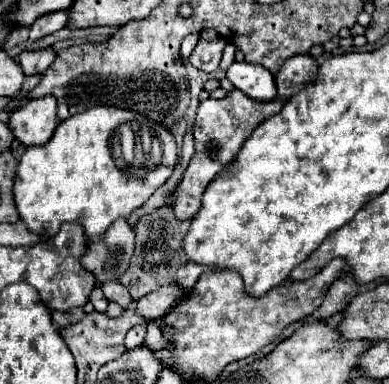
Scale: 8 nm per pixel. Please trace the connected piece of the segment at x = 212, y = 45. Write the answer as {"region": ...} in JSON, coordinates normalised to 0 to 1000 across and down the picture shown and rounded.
{"region":[[[555,102],[555,107],[509,107],[504,128],[494,133],[494,143],[483,148],[483,159],[504,174],[519,180],[530,190],[545,190],[560,180],[566,154],[571,154],[571,133],[576,133],[581,102]]]}

